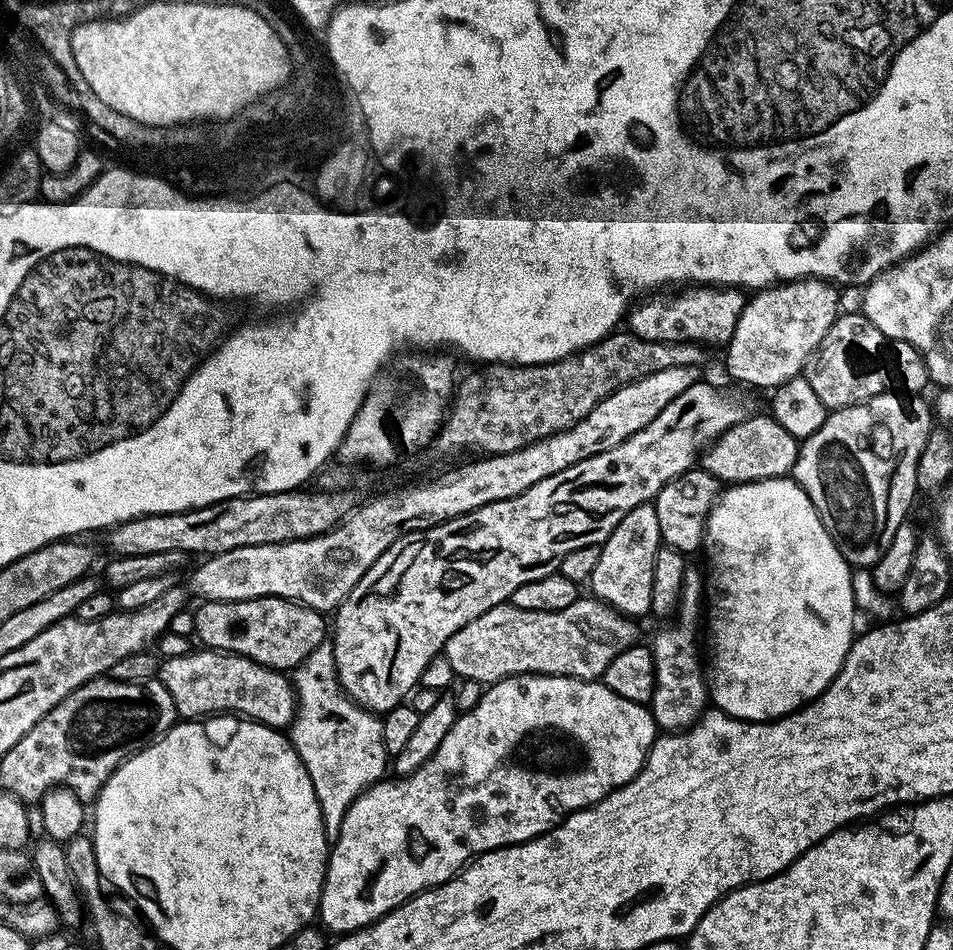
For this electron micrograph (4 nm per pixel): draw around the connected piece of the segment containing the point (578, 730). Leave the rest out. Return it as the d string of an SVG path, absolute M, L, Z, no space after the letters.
M507 676L496 684L489 684L483 689L480 701L469 712L461 711L456 717L454 726L450 726L450 734L442 738L442 746L434 750L434 754L414 774L399 778L385 778L371 784L346 810L346 818L342 818L342 830L331 845L328 854L328 869L324 875L324 889L320 895L318 920L329 933L347 934L365 928L381 920L388 912L405 904L419 892L427 892L429 888L437 888L451 880L465 864L477 854L489 852L495 848L505 848L508 844L521 844L548 832L564 821L565 816L577 812L579 808L590 808L602 798L606 798L614 789L628 784L644 766L644 759L656 741L658 729L652 717L651 707L630 702L630 698L622 698L622 694L614 694L600 680L579 680L573 676Z

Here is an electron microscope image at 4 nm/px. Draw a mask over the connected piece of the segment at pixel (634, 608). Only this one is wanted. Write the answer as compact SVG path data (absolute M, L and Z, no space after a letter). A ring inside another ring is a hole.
M655 503L634 506L634 510L630 510L630 514L626 514L618 526L614 526L608 539L600 545L598 566L594 566L590 581L591 595L626 617L647 617L652 610L650 585L654 582L654 558L661 546Z

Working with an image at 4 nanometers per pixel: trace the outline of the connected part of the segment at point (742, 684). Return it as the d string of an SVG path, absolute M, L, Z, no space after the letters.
M781 478L779 480L759 480L758 482L750 482L749 484L734 484L725 487L721 491L720 499L716 505L710 510L708 521L706 522L706 530L704 531L704 545L702 548L703 555L708 555L708 568L706 567L706 632L708 628L708 648L712 651L712 668L710 664L710 675L707 677L708 691L710 700L719 711L724 712L728 716L733 716L735 720L755 720L757 722L771 722L779 720L782 716L789 716L791 712L797 711L809 704L811 700L817 700L826 690L826 686L830 686L830 682L838 674L838 670L842 670L842 662L846 658L846 654L850 650L854 637L857 635L856 616L858 617L858 609L856 599L854 598L854 590L852 589L853 569L842 558L842 554L838 550L836 541L832 539L832 535L826 530L826 526L821 522L818 510L810 502L810 498L802 491L800 485L792 478Z

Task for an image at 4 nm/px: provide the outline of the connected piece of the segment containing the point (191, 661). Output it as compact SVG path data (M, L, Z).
M193 650L178 658L160 660L158 679L174 698L177 717L184 720L211 718L217 714L239 714L269 728L284 730L296 713L296 691L283 671L267 668L233 652Z

